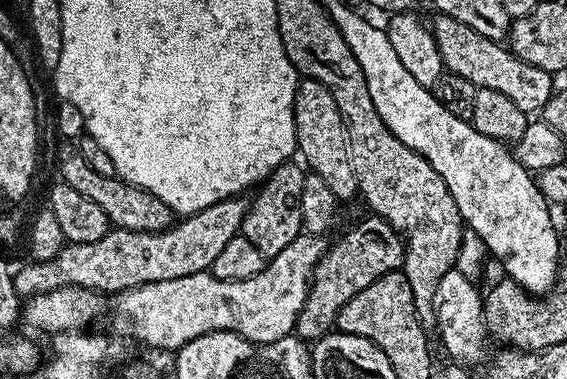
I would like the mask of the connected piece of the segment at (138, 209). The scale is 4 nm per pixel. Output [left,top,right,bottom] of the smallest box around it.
[57,147,175,232]

